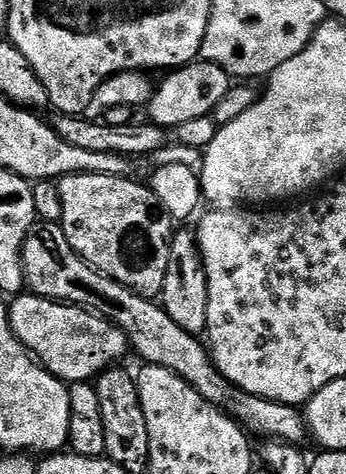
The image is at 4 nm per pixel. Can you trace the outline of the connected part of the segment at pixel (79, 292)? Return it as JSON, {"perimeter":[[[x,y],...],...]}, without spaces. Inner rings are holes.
{"perimeter":[[[51,220],[34,223],[21,247],[21,265],[25,288],[32,295],[88,308],[104,320],[119,325],[127,334],[130,349],[134,353],[138,352],[145,364],[163,366],[179,374],[179,378],[199,390],[207,402],[232,416],[246,433],[295,445],[300,445],[301,439],[306,439],[307,425],[302,413],[294,405],[264,400],[234,388],[229,379],[214,366],[212,355],[198,337],[187,334],[187,330],[173,321],[171,314],[167,314],[160,303],[150,297],[140,296],[115,278],[92,268],[73,249],[71,242],[67,242],[67,234],[61,229],[60,223]]]}

